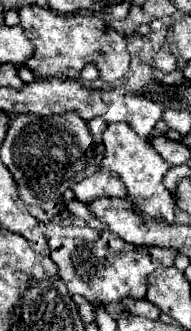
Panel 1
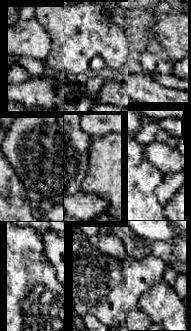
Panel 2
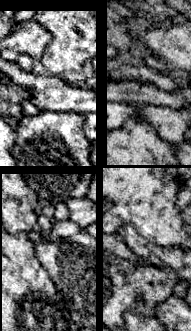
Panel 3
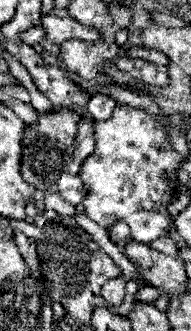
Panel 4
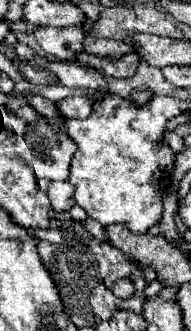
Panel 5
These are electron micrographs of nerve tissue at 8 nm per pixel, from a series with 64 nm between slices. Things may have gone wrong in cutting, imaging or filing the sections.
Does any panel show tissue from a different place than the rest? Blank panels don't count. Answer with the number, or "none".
none

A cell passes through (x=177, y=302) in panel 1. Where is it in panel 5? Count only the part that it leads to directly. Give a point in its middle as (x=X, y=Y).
(x=165, y=320)

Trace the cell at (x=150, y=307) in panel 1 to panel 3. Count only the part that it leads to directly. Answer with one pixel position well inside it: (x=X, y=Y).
(x=141, y=328)

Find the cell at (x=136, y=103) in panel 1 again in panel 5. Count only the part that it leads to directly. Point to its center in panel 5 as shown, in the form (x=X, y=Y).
(x=70, y=108)

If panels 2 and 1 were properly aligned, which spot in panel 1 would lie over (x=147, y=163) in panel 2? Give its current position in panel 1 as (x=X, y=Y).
(x=159, y=155)

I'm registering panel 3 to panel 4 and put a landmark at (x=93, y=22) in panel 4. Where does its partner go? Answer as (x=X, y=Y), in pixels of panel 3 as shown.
(x=71, y=24)

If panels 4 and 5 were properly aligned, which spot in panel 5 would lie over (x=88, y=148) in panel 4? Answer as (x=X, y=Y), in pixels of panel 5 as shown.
(x=75, y=151)

